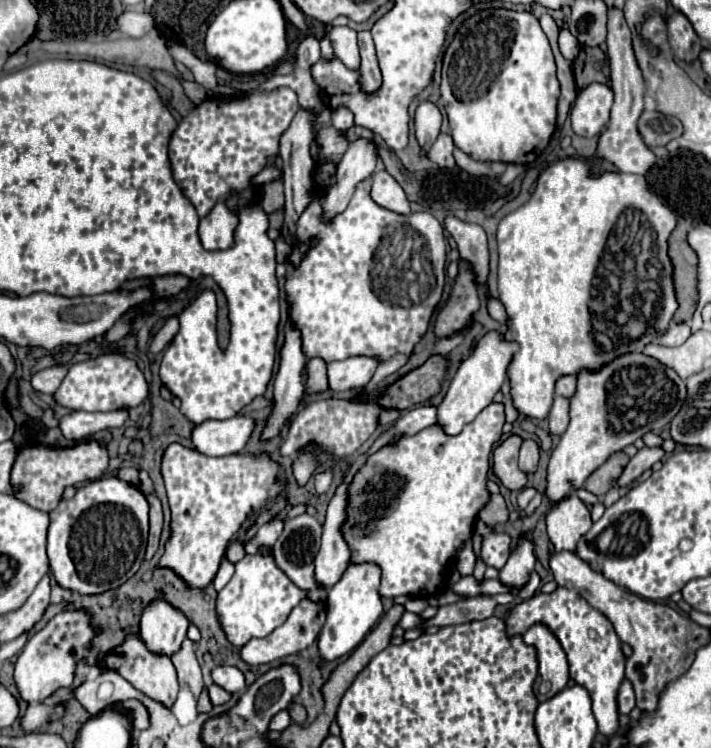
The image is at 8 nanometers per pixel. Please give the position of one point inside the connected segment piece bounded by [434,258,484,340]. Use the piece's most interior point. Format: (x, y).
(456, 315)

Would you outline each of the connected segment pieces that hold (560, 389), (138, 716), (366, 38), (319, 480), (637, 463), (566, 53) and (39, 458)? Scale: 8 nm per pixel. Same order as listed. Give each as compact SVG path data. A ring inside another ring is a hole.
M562 376L556 382L556 394L564 398L572 398L576 392L576 378L574 376Z
M126 700L120 706L122 706L122 710L126 710L132 716L132 726L136 730L148 728L148 712L146 712L146 708L144 708L142 702L138 702L138 700Z
M358 32L358 46L360 46L360 56L362 56L358 82L366 94L374 94L382 86L382 72L378 68L376 48L374 48L370 32Z
M326 468L324 472L316 472L314 474L314 486L316 492L326 492L332 484L332 468Z
M644 446L644 448L638 450L638 454L628 462L628 466L624 468L624 472L622 472L618 484L620 484L620 486L628 486L628 484L632 484L632 482L634 482L646 468L652 468L652 464L658 462L658 460L662 460L662 458L664 458L664 450L662 450L662 446L656 446L656 448L648 448L648 446Z
M568 28L560 30L560 38L558 38L558 44L560 44L560 52L566 60L574 60L580 52L580 42L570 34Z
M94 440L76 444L74 448L44 448L36 444L36 446L26 446L18 450L10 480L12 484L24 486L22 492L16 494L20 500L30 504L32 508L52 512L58 506L66 486L100 478L106 468L108 468L108 452L104 446L100 446Z

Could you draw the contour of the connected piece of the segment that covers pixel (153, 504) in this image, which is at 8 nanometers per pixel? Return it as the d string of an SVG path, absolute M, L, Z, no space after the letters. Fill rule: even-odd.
M146 494L146 500L150 504L150 536L148 536L148 548L146 548L146 558L152 558L154 552L158 550L160 534L162 534L162 524L164 524L164 514L162 514L162 504L154 494Z

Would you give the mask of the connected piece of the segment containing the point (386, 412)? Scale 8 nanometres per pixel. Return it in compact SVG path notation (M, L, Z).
M382 408L380 410L380 426L390 426L398 420L398 416L402 416L402 410L396 408Z

